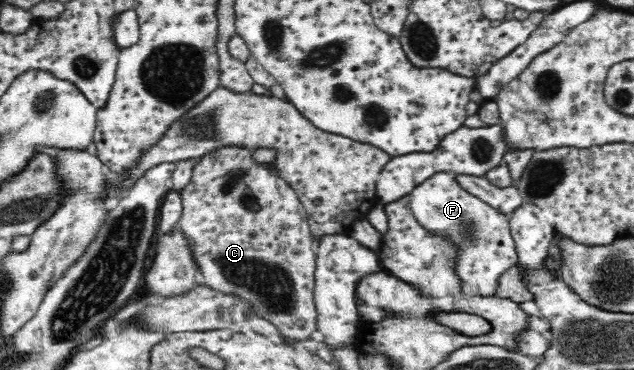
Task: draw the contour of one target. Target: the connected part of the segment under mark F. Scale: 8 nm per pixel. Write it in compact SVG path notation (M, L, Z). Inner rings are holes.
M454 172L436 173L409 193L411 215L427 235L443 237L454 244L456 269L462 294L488 297L495 295L498 278L518 262L518 252L507 213L488 205L476 194L468 192Z

